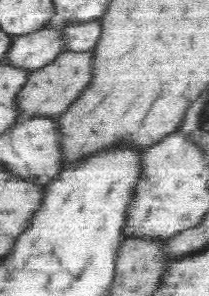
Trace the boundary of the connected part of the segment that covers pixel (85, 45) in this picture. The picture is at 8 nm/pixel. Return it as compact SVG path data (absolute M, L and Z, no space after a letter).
M98 19L89 22L71 22L60 24L63 31L64 49L70 52L88 52L99 42L101 22Z

